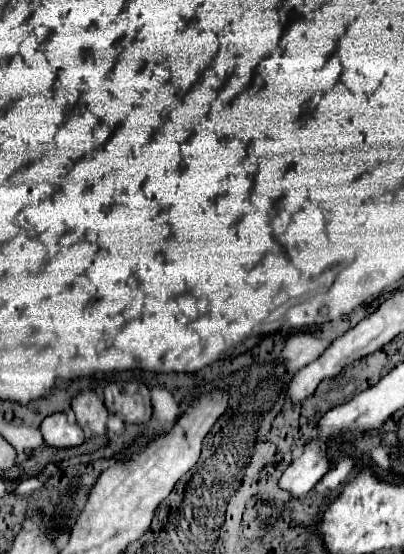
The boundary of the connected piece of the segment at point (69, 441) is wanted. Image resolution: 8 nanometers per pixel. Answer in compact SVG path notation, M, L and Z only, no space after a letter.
M53 413L41 423L41 433L51 447L75 447L83 443L83 429L73 423L67 413Z

